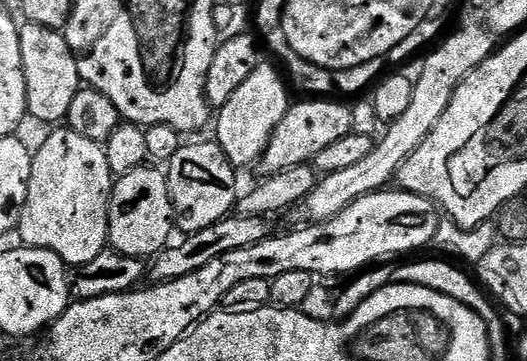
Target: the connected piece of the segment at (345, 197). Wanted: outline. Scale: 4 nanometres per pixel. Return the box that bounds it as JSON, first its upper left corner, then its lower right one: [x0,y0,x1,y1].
[301,27,497,222]

